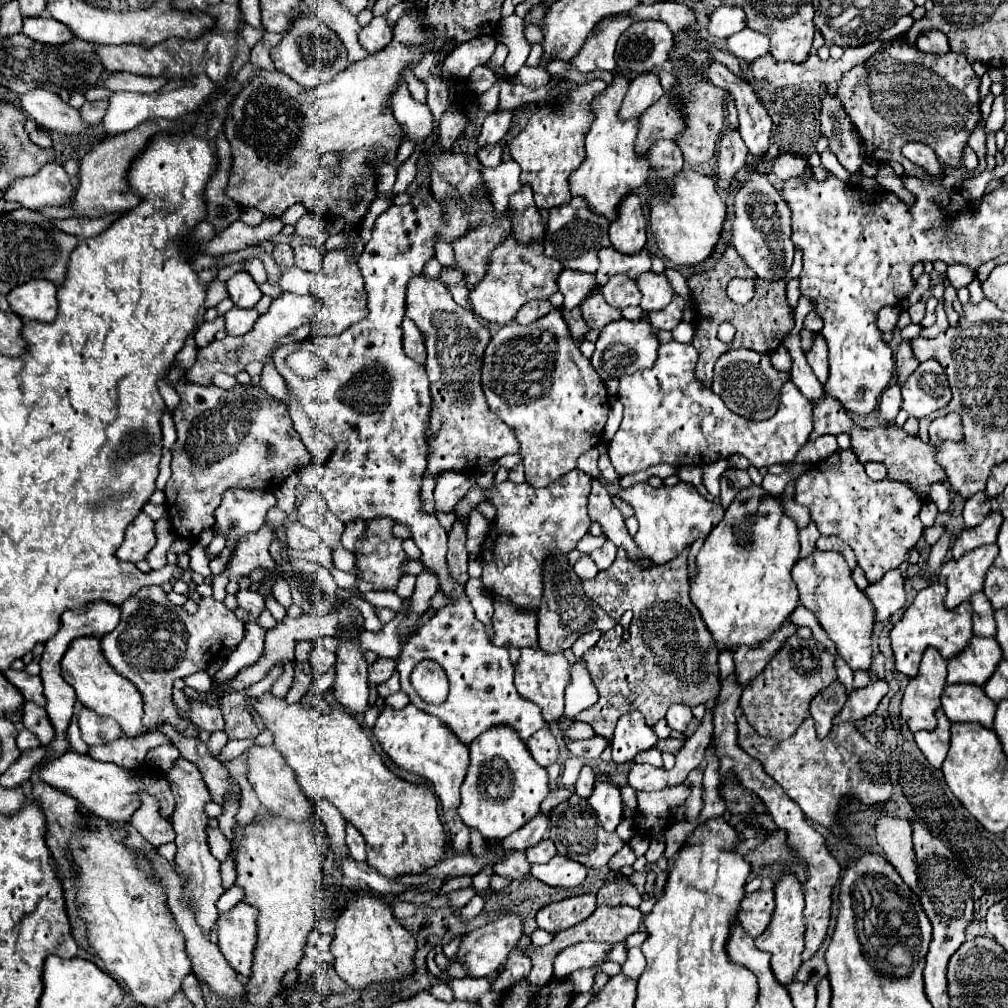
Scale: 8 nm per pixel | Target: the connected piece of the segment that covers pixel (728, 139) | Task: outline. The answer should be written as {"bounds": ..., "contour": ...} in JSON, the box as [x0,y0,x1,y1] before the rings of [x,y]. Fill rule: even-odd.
{"bounds":[717,128,749,190],"contour":[[[725,128],[721,132],[717,154],[719,154],[719,160],[717,160],[717,176],[719,176],[719,182],[717,184],[719,184],[719,188],[725,190],[733,182],[735,172],[745,166],[747,154],[749,154],[747,152],[747,146],[743,144],[743,140],[739,136],[739,130]]]}

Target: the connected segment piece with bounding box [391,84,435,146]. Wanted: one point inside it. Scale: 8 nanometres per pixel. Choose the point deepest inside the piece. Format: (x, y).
(417, 121)

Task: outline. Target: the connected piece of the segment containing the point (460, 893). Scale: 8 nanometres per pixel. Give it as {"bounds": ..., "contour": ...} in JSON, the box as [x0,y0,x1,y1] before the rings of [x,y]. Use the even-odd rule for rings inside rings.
{"bounds":[449,886,475,908],"contour":[[[473,886],[461,888],[461,890],[455,890],[453,894],[449,894],[449,904],[455,906],[455,908],[463,908],[473,896],[475,896],[475,888]]]}

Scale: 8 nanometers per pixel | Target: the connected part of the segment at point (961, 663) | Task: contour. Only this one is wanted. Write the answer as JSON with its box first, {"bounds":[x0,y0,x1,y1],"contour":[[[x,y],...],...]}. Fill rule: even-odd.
{"bounds":[947,636,1001,686],"contour":[[[973,636],[967,650],[947,660],[947,684],[977,684],[983,686],[995,672],[1001,660],[1001,648],[995,638]]]}

